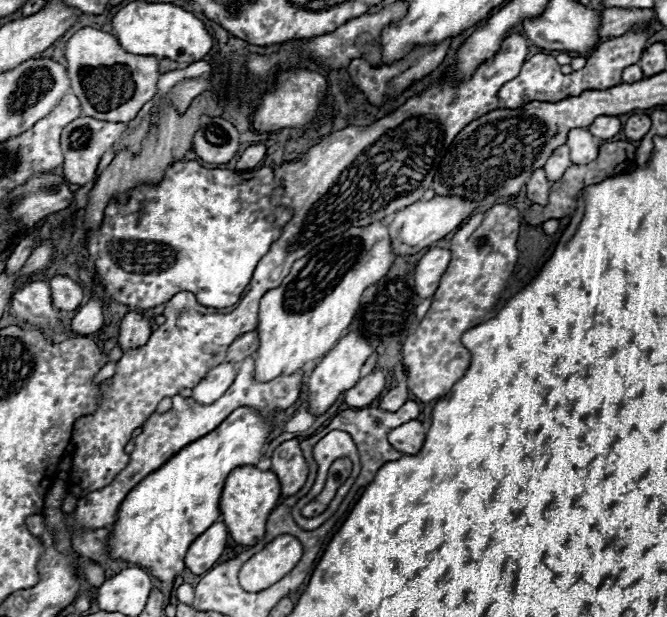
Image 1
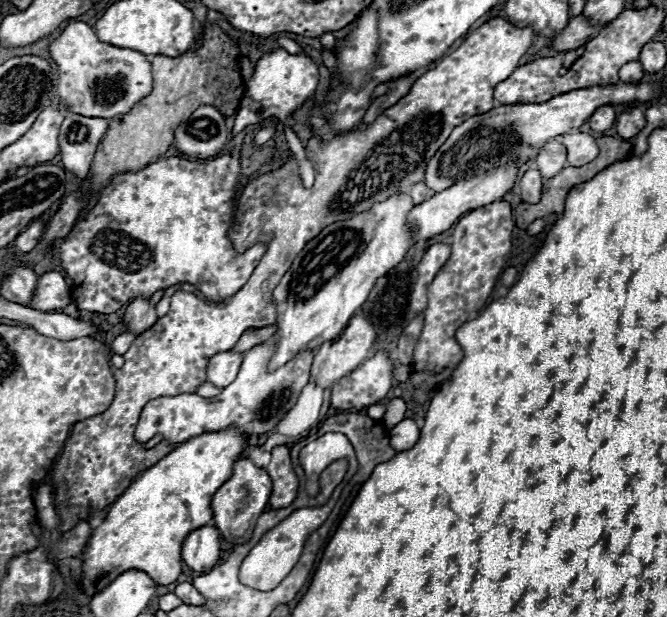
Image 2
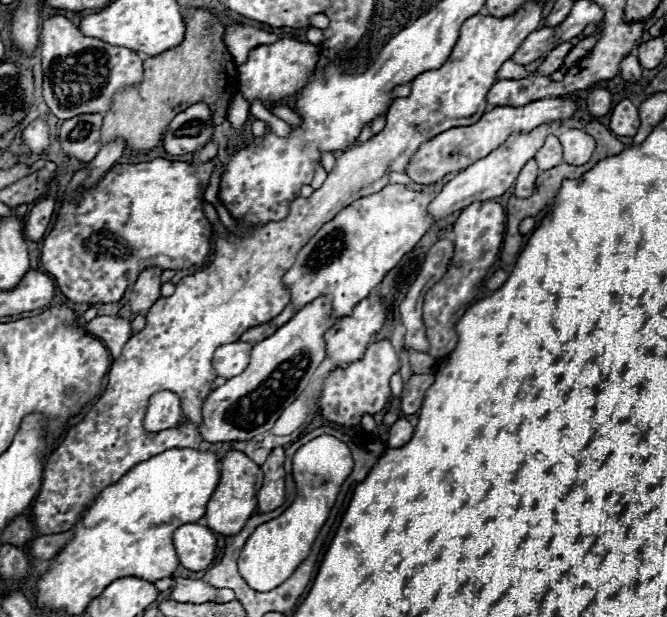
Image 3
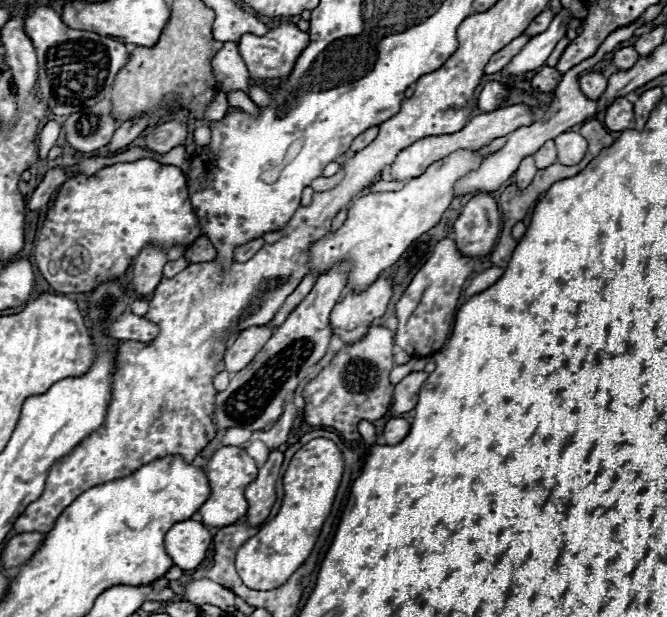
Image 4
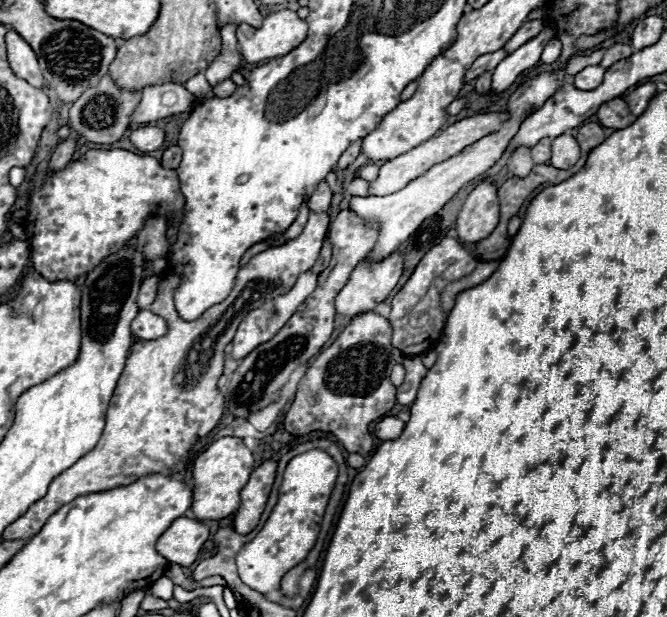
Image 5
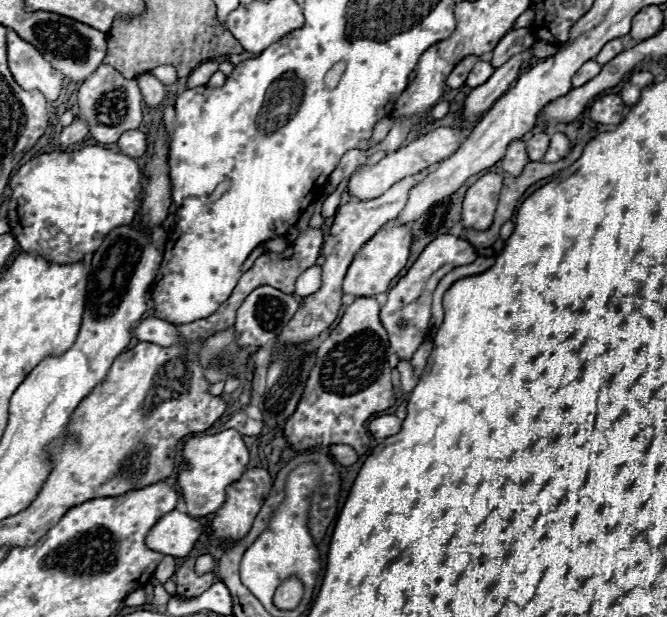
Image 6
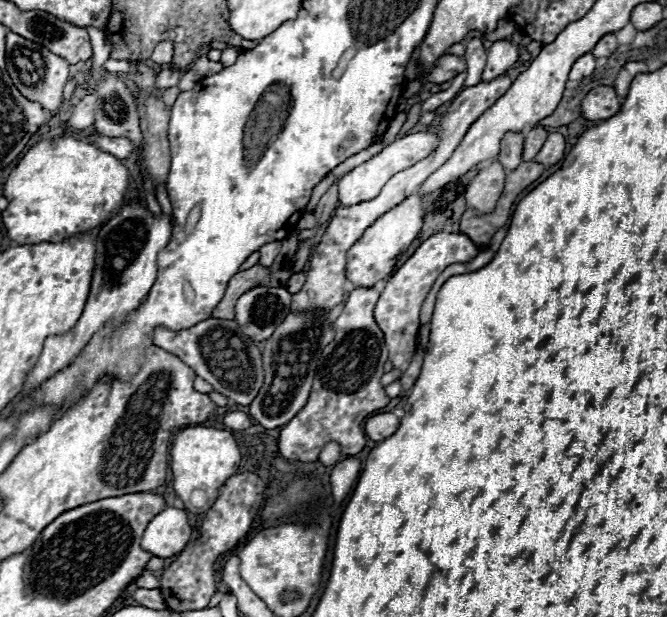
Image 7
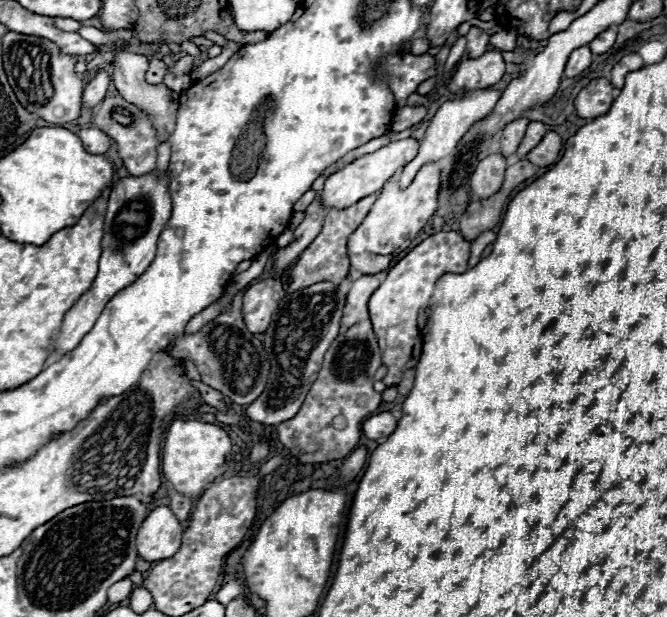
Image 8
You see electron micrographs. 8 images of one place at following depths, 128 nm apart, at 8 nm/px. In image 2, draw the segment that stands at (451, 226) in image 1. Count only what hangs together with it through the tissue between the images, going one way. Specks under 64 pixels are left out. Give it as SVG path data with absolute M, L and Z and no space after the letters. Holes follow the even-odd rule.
M510 160L502 166L496 166L496 168L490 168L488 172L484 174L476 174L476 176L468 176L468 178L462 178L460 182L456 182L454 186L442 190L442 192L436 192L428 202L422 202L418 204L416 208L412 208L412 212L408 214L408 224L412 228L412 234L414 234L414 242L418 240L428 240L436 234L442 234L444 230L448 230L450 226L456 224L456 220L474 210L474 208L480 208L480 206L486 206L486 204L492 204L492 202L498 202L506 192L510 192L510 188L514 186L516 178L518 178L518 170L520 170L520 160Z

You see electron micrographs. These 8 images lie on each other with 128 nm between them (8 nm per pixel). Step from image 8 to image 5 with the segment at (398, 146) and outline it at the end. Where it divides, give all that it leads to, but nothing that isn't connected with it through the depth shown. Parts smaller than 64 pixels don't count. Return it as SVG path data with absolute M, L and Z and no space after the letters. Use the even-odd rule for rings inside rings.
M490 112L490 114L478 114L472 118L464 118L456 124L450 124L448 128L440 130L436 136L432 136L430 140L422 142L420 146L384 162L380 166L380 174L376 180L370 182L370 192L372 196L386 196L392 192L398 192L400 188L404 188L404 184L408 184L410 180L414 180L416 176L422 176L424 172L428 172L428 168L432 168L434 164L438 164L440 160L448 160L448 156L456 156L456 152L462 152L468 144L474 144L476 140L480 140L480 136L486 136L488 132L494 132L496 128L500 128L500 124L504 122L504 112Z

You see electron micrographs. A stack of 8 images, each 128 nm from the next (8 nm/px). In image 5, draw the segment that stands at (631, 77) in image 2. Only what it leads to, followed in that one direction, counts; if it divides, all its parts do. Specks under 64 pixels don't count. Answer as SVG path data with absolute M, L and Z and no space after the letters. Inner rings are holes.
M614 44L604 52L604 58L602 58L600 66L610 68L616 60L622 60L624 56L630 56L630 54L632 54L632 48L628 44Z

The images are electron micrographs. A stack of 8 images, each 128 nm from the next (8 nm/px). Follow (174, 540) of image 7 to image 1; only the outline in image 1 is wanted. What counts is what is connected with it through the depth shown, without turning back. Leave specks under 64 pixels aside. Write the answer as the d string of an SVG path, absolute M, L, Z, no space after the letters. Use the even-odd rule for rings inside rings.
M222 522L212 524L206 532L202 532L190 544L190 548L186 552L186 568L194 574L208 572L208 568L212 568L218 562L224 546L226 546L226 538L228 538L226 526Z

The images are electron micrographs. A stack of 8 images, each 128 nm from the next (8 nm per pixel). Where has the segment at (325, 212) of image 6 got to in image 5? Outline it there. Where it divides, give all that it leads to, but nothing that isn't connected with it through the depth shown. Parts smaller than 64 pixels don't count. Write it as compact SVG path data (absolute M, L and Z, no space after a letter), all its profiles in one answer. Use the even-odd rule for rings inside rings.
M368 163L360 167L357 172L355 172L355 176L366 181L372 181L376 179L378 172L379 166L376 163Z

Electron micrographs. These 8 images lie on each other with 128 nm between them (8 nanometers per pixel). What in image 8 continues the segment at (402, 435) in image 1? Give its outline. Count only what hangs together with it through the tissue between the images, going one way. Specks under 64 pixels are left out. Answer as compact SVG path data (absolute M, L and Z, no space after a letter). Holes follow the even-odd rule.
M390 412L374 414L374 416L366 418L364 424L362 424L362 432L370 440L378 440L382 436L390 436L394 430L396 430L396 418Z

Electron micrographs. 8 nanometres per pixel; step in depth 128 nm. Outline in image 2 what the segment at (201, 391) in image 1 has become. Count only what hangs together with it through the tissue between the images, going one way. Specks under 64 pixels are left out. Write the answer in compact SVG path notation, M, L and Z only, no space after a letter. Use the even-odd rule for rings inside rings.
M224 350L224 352L214 354L208 360L208 376L206 376L206 380L212 382L218 388L228 386L236 378L236 374L238 374L242 358L244 356L234 352L234 350Z

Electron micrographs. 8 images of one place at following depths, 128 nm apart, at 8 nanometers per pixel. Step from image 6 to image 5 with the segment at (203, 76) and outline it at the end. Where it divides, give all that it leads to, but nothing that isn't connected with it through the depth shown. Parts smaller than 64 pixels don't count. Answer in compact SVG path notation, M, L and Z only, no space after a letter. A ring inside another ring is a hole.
M224 24L220 28L220 36L224 40L224 48L220 52L220 56L206 68L206 80L214 86L222 80L228 80L232 72L238 70L242 56L238 54L238 46L236 46L236 36L234 36L236 26L234 24Z

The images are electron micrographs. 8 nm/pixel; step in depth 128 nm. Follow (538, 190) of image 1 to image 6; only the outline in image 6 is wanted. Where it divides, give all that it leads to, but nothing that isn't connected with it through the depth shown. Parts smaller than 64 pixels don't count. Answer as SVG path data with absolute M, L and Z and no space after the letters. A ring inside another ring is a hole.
M514 140L508 144L506 156L502 158L502 168L510 176L520 176L524 170L524 164L528 164L528 154L526 154L526 144L522 140Z

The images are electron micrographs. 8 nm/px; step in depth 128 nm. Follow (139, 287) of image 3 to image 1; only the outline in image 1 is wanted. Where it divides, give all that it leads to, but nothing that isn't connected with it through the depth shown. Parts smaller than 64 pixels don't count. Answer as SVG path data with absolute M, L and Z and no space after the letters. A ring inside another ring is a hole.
M128 312L120 324L118 344L126 352L128 348L138 348L140 344L146 344L150 334L152 334L150 322L140 312Z

